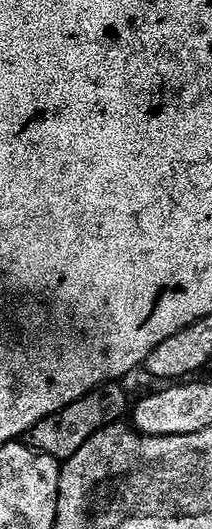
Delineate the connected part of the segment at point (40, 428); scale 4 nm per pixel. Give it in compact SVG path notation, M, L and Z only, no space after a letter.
M117 381L108 382L104 386L97 386L95 390L89 390L84 397L68 404L60 412L49 414L44 420L40 420L30 429L28 445L31 450L37 450L40 454L47 454L59 460L65 460L76 456L96 432L104 428L121 423L122 418L128 414L128 402L126 406L126 390Z

